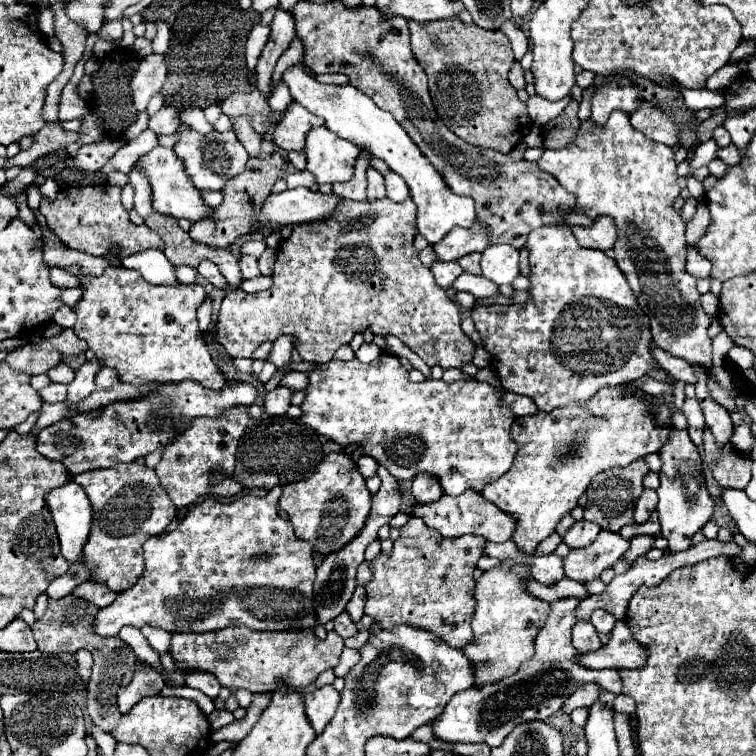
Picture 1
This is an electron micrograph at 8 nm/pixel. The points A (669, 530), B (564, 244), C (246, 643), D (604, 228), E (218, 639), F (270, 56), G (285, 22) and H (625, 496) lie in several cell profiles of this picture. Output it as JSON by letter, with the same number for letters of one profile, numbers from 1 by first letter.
{"A":1,"B":2,"C":3,"D":4,"E":3,"F":5,"G":5,"H":6}

